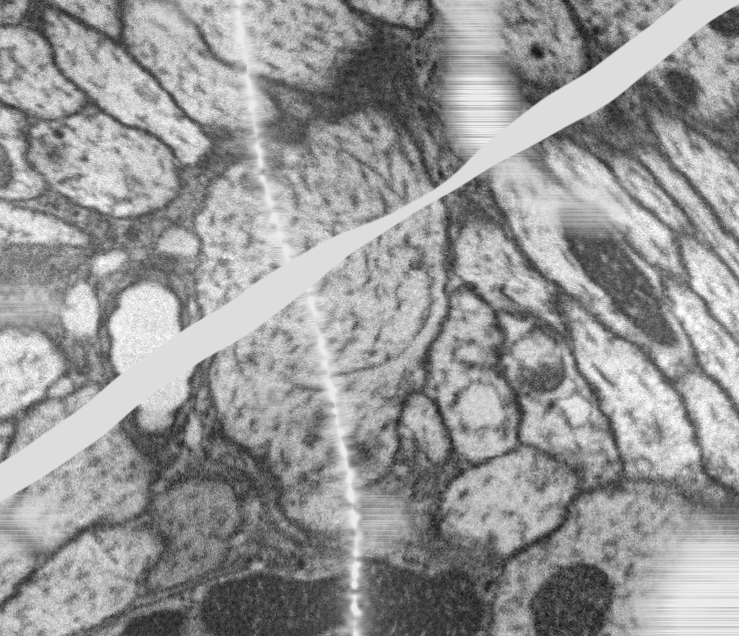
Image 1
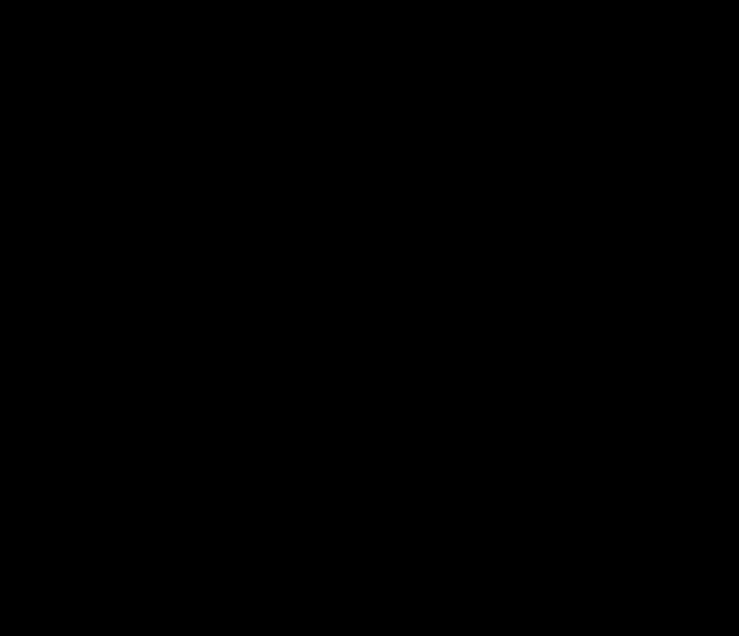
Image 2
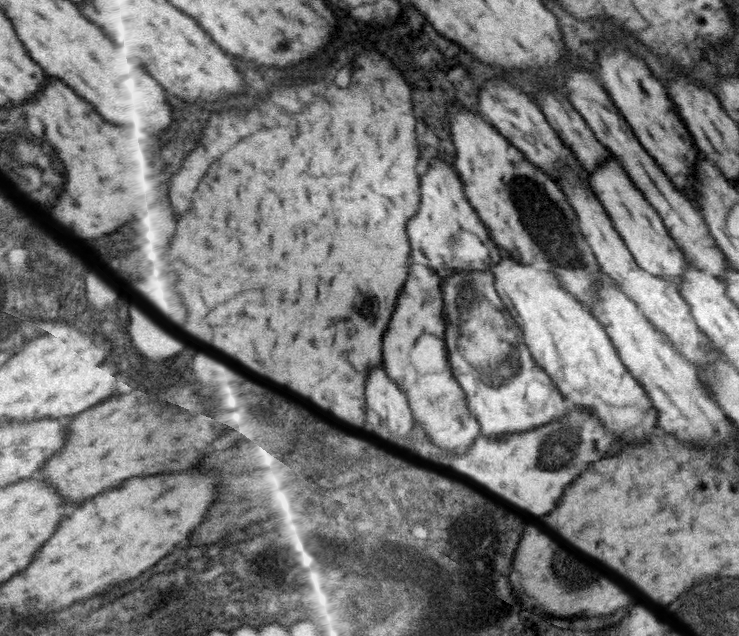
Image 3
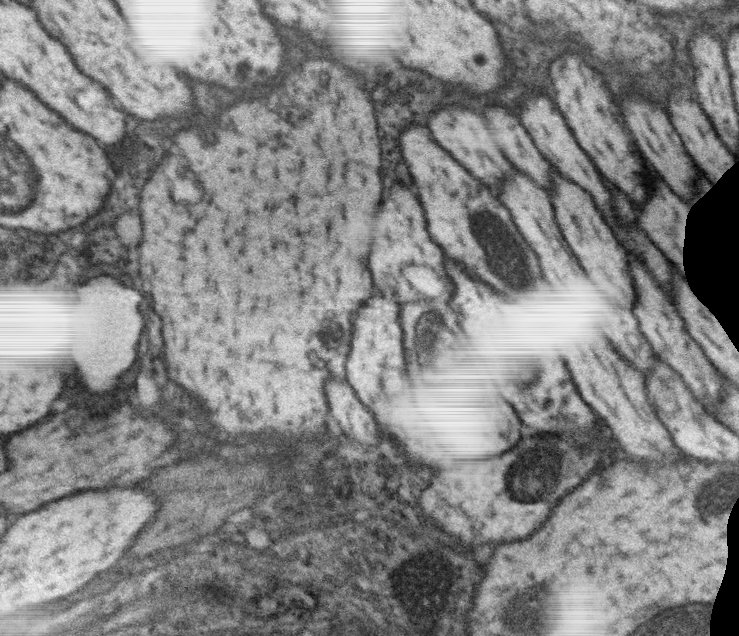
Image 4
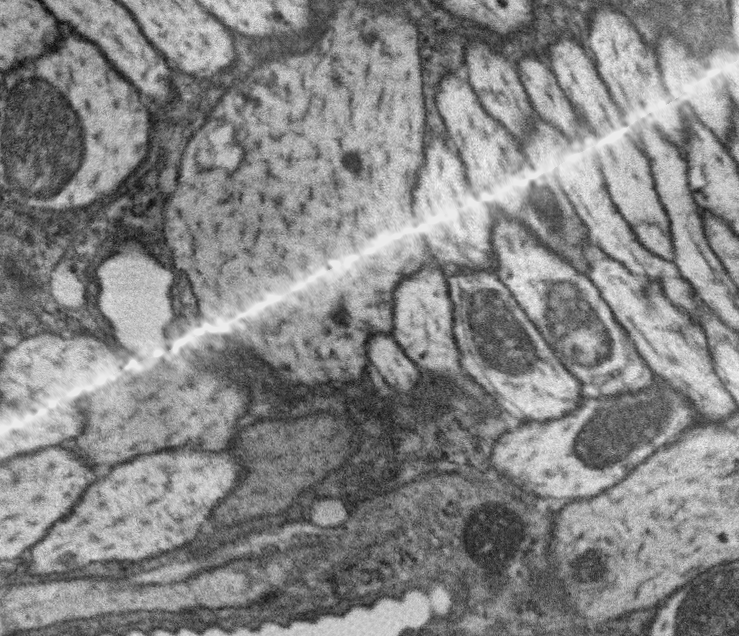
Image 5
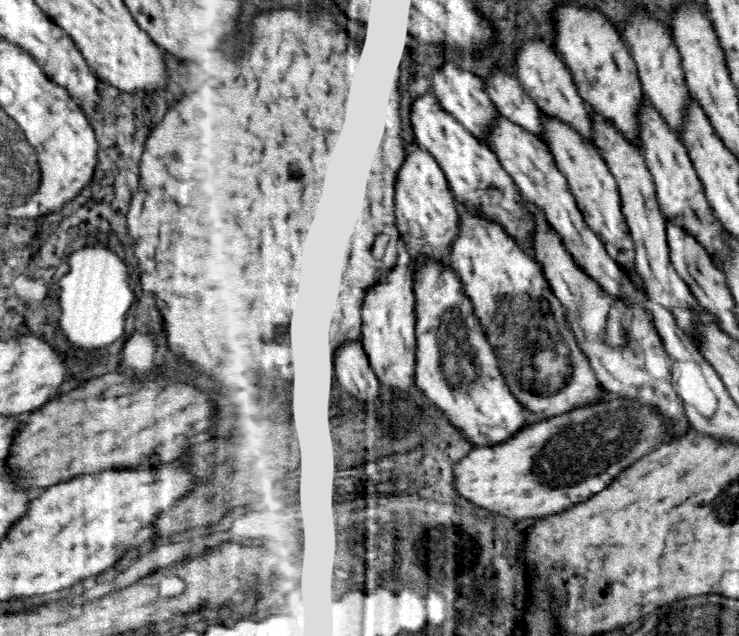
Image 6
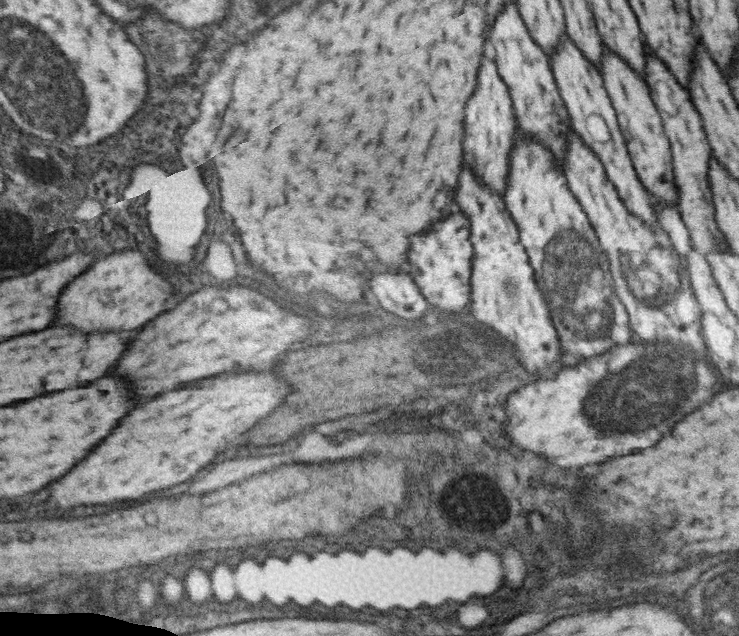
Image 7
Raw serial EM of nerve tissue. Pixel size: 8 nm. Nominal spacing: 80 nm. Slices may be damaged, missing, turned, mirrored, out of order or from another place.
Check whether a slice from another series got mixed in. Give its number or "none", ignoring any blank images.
none

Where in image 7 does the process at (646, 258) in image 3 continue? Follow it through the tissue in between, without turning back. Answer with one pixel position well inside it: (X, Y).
(640, 122)

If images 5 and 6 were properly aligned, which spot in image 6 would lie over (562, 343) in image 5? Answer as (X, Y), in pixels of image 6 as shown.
(517, 368)

